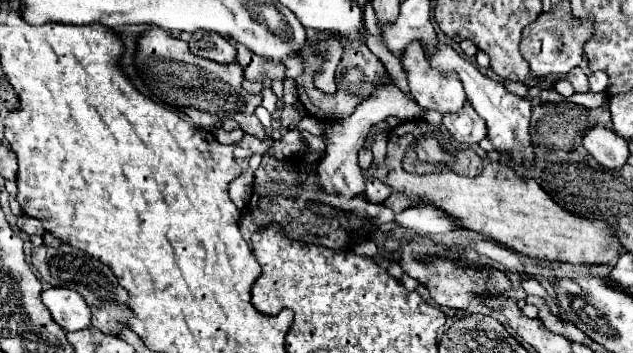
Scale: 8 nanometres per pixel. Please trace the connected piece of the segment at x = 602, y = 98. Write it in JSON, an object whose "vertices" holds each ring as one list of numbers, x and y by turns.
{"vertices":[[587,92,587,94,573,94,571,98,565,98,563,102,575,102,579,106,585,106,585,108,599,108,607,102,607,94,595,94,595,92]]}

